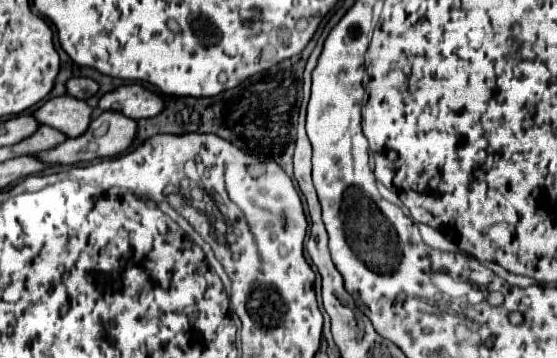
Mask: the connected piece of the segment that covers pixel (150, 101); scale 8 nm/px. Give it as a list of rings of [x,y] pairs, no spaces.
[[[128,84],[102,96],[98,106],[100,110],[114,110],[132,120],[140,120],[158,116],[164,110],[164,98],[140,84]]]

